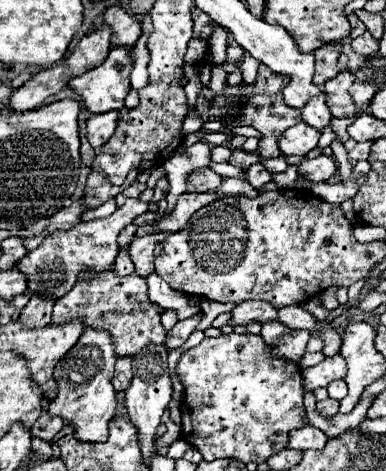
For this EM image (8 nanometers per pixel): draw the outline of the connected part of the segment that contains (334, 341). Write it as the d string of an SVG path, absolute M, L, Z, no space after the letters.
M326 320L318 322L316 334L324 340L324 348L322 348L322 354L324 354L324 356L334 356L334 354L338 354L340 346L342 346L342 338L340 338L340 334L332 328L330 322L326 322Z

